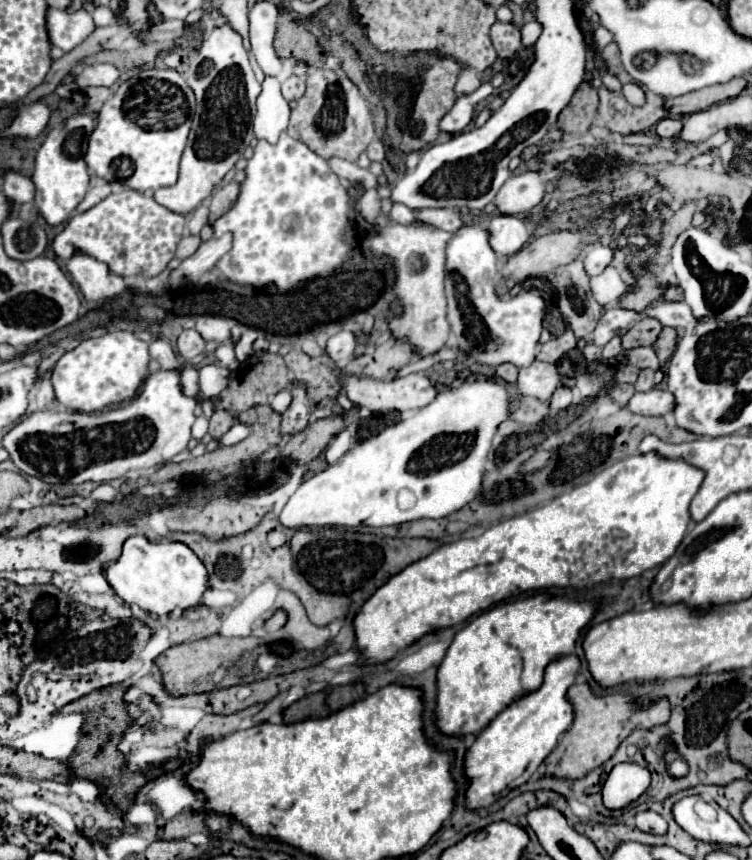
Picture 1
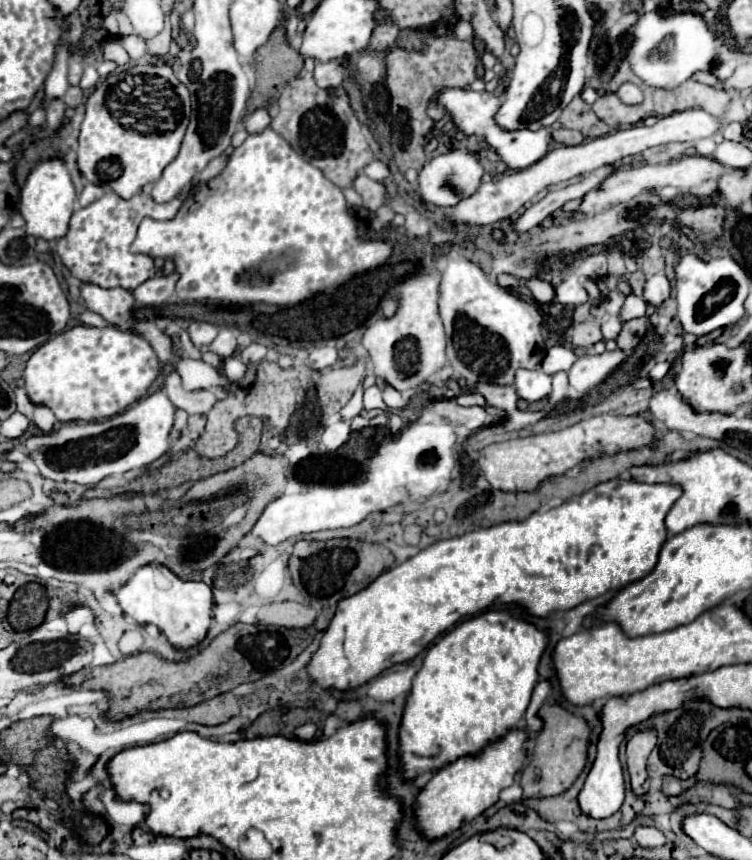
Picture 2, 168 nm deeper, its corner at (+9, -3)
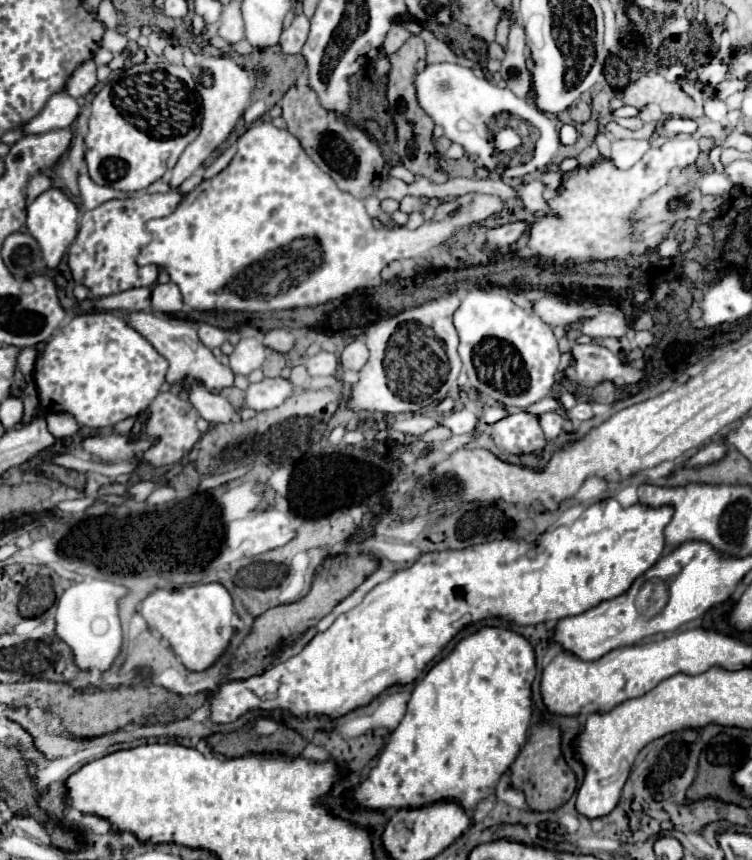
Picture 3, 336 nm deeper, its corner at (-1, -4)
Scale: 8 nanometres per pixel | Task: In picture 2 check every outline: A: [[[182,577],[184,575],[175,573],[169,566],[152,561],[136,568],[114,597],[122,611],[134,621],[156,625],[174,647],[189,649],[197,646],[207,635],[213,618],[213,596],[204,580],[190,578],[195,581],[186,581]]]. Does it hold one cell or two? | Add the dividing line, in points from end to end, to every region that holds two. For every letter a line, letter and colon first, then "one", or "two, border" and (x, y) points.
A: one

